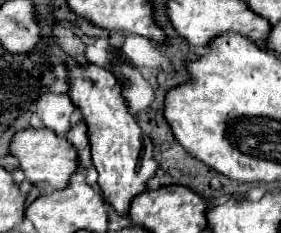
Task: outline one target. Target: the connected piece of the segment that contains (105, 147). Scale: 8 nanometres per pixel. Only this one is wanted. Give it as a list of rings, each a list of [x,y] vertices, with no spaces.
[[[74,65],[68,69],[68,73],[72,79],[68,95],[78,105],[88,125],[92,163],[98,171],[98,187],[102,189],[106,203],[112,205],[120,217],[128,217],[132,199],[148,189],[146,185],[156,175],[158,163],[152,155],[146,155],[146,159],[142,159],[142,129],[128,111],[126,99],[122,95],[122,83],[116,79],[116,75],[96,65]]]

